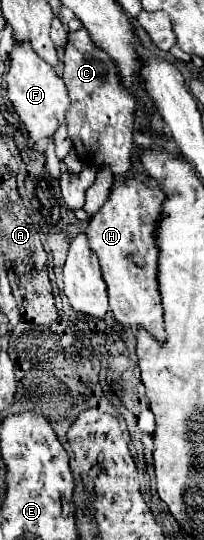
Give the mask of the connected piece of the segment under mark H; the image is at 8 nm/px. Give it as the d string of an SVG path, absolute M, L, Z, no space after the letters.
M121 183L111 191L101 211L91 217L85 229L89 247L99 259L103 279L109 289L109 309L113 311L115 321L135 331L147 331L161 345L165 343L165 327L157 283L159 247L153 235L157 231L163 201L165 193L161 189L147 187L147 193L141 195L141 189L135 183Z

